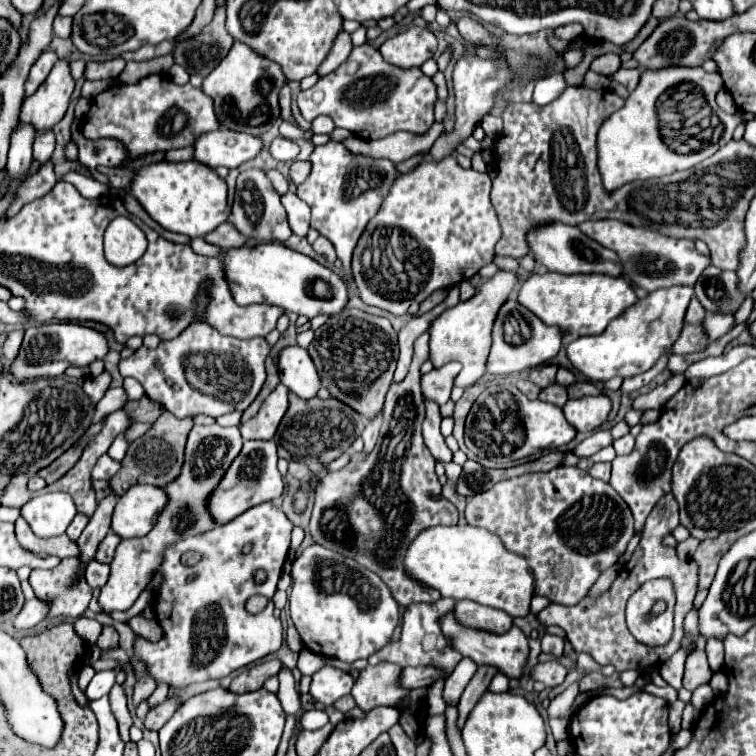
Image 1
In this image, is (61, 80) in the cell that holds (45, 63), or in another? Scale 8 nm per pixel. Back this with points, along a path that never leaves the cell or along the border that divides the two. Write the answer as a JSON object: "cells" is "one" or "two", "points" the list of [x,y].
{"cells":"two","points":[[25,97],[34,94],[46,81],[46,78],[48,78],[52,68],[54,68],[59,59]]}

